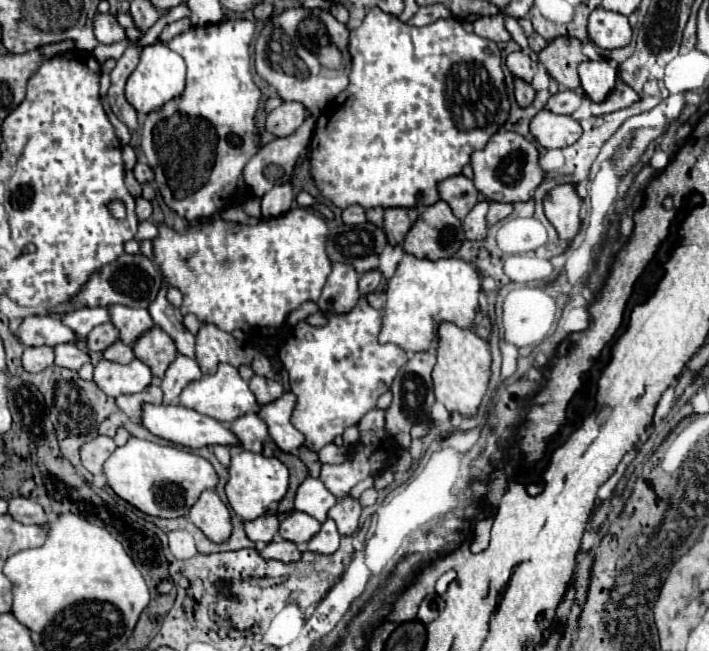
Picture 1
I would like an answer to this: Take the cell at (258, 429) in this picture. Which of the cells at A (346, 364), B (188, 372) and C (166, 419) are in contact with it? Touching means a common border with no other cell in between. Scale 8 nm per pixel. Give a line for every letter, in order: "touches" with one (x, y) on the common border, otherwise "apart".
A: apart
B: apart
C: touches (234, 435)

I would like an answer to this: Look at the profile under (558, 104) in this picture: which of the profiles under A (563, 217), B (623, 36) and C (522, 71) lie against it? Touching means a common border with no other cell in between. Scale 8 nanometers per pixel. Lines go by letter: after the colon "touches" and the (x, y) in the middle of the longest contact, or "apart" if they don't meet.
A: apart
B: apart
C: apart

